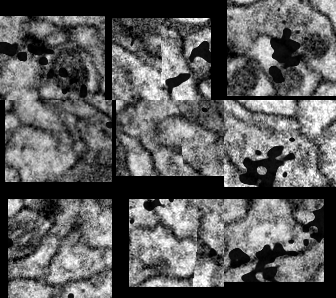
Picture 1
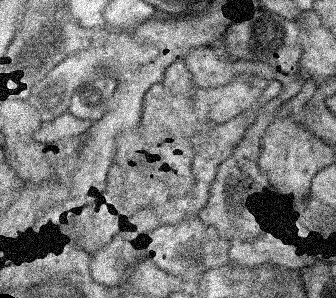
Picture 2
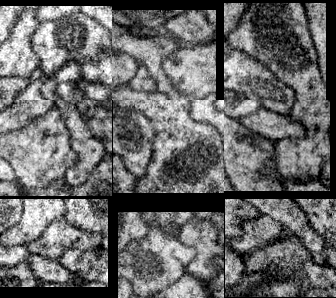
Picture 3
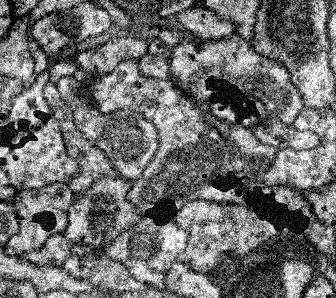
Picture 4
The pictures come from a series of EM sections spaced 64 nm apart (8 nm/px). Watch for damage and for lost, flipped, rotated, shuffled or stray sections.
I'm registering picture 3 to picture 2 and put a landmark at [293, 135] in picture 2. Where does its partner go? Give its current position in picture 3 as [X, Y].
[39, 128]

